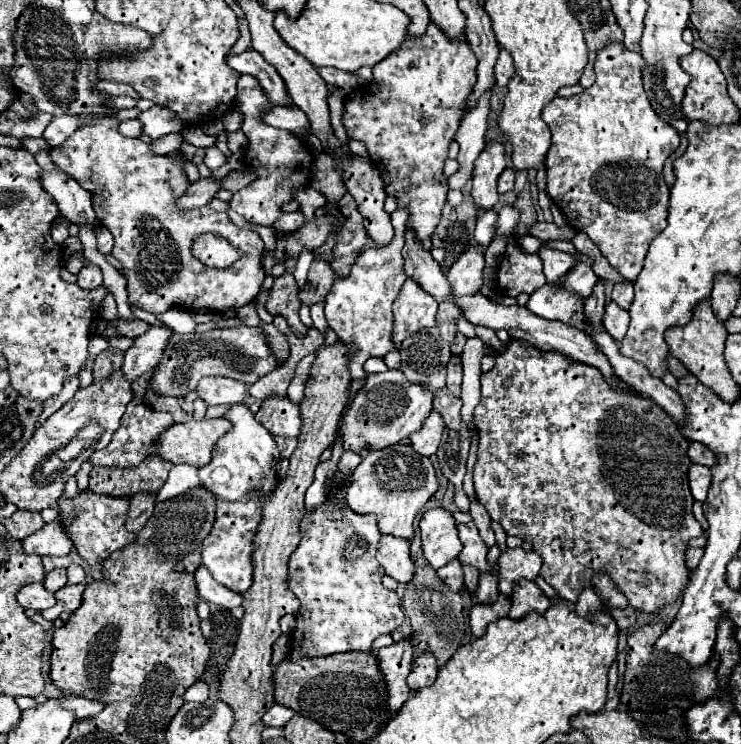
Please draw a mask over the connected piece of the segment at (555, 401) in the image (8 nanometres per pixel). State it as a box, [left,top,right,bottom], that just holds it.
[473,339,703,613]

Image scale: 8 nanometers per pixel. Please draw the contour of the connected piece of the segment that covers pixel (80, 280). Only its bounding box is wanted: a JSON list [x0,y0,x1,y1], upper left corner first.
[77,265,103,289]

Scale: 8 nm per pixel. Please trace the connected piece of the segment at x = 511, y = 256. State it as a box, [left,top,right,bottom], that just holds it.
[497,241,547,297]

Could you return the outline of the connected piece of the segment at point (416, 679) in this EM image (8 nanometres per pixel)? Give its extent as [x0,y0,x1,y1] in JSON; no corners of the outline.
[407,651,437,691]

